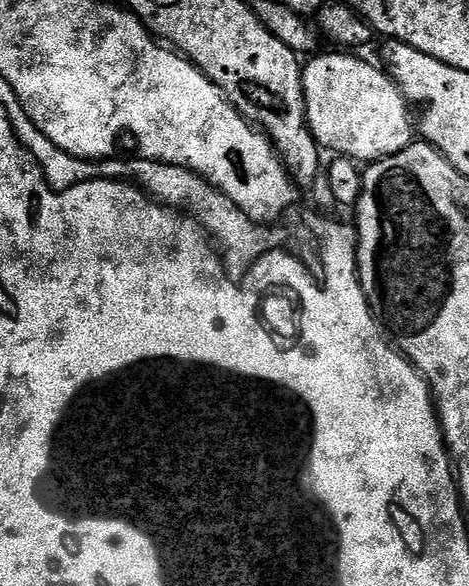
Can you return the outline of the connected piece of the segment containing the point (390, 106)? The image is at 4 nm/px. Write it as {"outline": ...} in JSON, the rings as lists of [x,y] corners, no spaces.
{"outline":[[[333,52],[337,54],[321,54],[310,57],[304,63],[301,72],[301,88],[303,96],[305,97],[305,119],[309,122],[309,130],[313,133],[313,139],[317,141],[318,147],[324,148],[326,151],[334,150],[332,153],[337,156],[344,156],[353,159],[358,164],[368,164],[371,162],[378,162],[380,158],[390,158],[405,150],[415,138],[415,126],[409,123],[409,110],[404,98],[401,96],[400,88],[393,83],[393,79],[389,77],[388,73],[380,65],[372,66],[369,62],[364,62],[363,59],[357,58],[361,56],[354,56],[349,52]]]}

